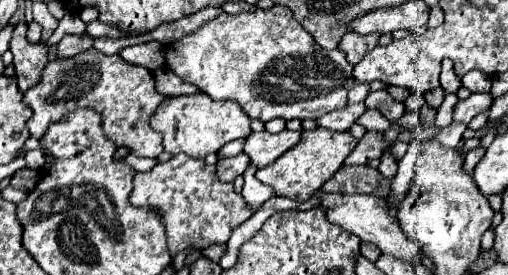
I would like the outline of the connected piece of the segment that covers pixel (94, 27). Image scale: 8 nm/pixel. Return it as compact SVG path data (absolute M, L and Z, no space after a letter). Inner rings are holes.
M99 20L89 22L89 24L87 24L87 32L89 32L93 38L97 38L97 36L111 36L111 38L123 36L123 32L119 32L115 26L107 26L107 24L99 22Z

